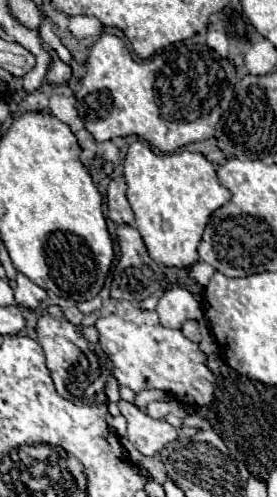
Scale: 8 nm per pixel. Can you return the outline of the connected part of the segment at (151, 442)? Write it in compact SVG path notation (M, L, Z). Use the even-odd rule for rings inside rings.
M119 399L117 401L121 415L127 419L127 439L143 453L155 455L163 449L165 443L175 441L181 435L181 429L175 429L165 419L153 419L147 413L139 411L133 403Z

